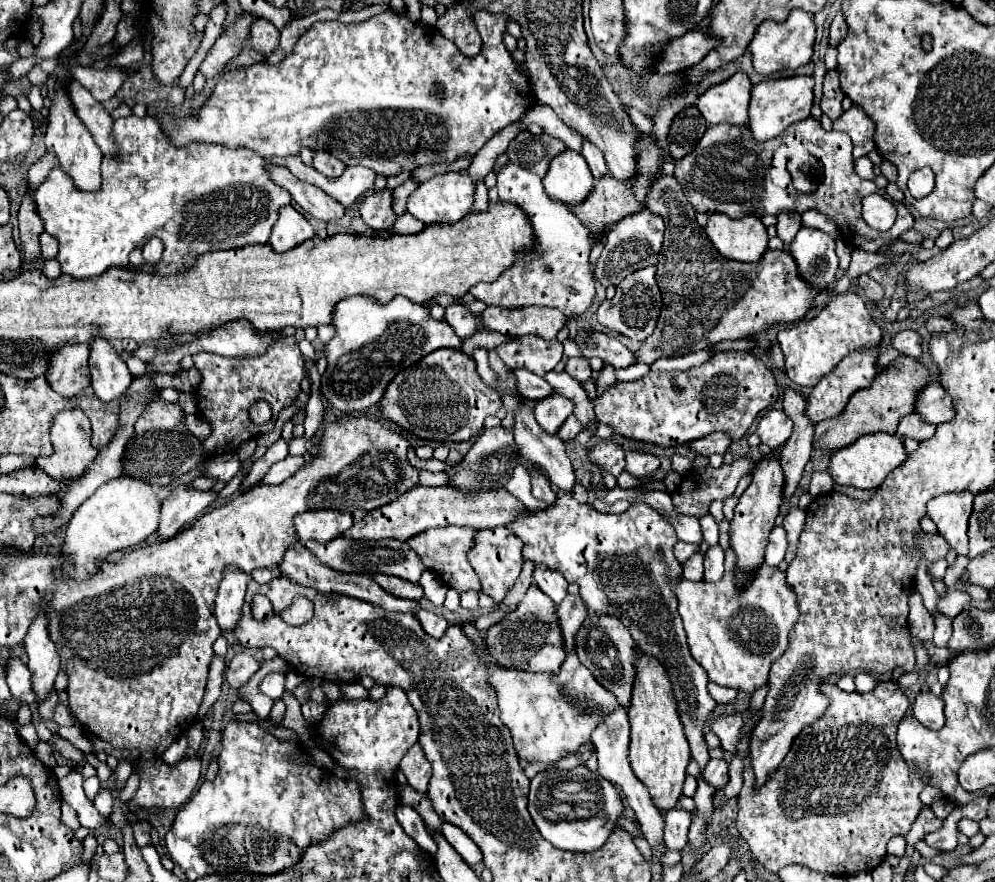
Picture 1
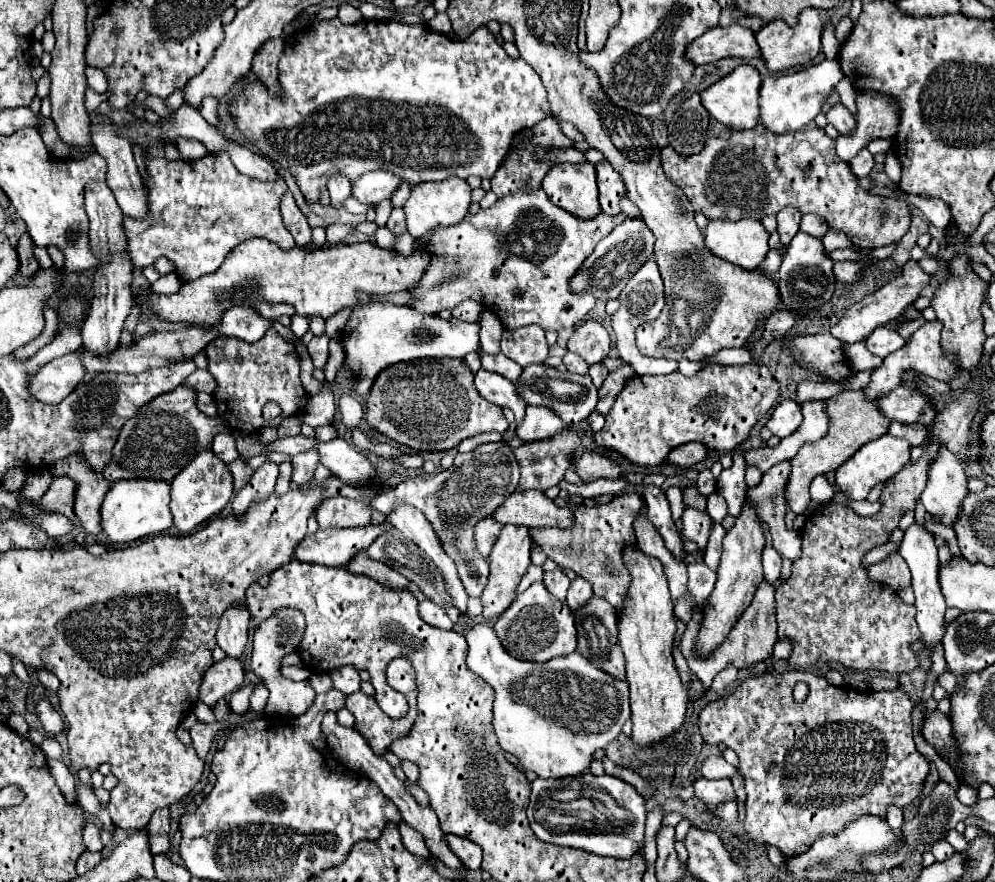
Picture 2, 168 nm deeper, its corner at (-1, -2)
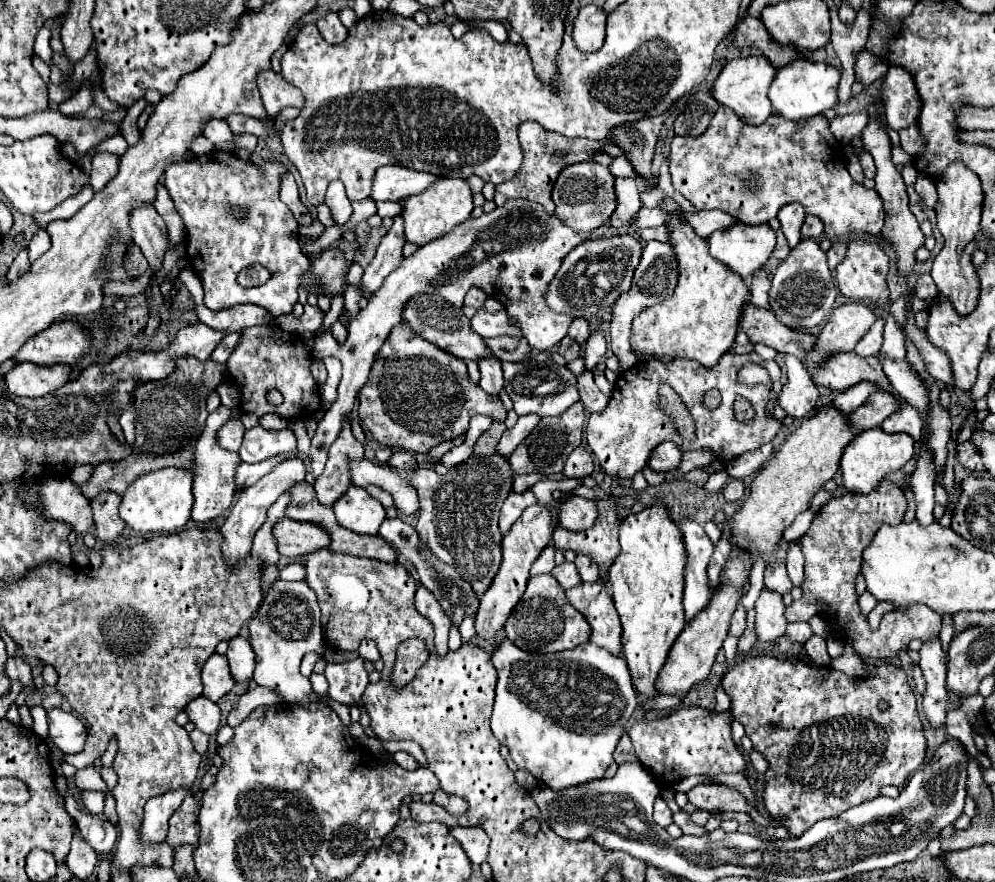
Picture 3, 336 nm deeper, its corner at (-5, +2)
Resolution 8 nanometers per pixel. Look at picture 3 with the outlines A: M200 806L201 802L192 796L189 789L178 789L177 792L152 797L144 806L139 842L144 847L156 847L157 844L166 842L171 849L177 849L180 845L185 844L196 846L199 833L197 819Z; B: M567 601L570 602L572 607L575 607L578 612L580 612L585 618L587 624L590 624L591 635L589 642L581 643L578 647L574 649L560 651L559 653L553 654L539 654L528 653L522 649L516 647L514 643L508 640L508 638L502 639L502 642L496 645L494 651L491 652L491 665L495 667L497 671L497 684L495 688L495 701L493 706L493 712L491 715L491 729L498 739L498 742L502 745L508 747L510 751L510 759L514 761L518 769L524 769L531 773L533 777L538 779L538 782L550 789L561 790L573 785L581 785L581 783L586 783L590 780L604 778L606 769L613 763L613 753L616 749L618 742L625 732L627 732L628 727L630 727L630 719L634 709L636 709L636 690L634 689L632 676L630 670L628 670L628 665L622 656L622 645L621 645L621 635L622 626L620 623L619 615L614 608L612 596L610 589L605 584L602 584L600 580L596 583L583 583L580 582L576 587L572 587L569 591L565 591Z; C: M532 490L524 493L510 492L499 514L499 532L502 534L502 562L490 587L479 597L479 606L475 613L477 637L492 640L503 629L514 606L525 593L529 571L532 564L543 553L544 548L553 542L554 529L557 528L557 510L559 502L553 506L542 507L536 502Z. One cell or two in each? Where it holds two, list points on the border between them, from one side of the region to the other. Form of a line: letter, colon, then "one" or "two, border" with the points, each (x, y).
A: two, border (191, 794), (181, 802), (169, 817), (165, 841)
B: two, border (588, 642), (605, 648), (613, 654), (621, 655)
C: two, border (536, 504), (530, 504), (502, 535)

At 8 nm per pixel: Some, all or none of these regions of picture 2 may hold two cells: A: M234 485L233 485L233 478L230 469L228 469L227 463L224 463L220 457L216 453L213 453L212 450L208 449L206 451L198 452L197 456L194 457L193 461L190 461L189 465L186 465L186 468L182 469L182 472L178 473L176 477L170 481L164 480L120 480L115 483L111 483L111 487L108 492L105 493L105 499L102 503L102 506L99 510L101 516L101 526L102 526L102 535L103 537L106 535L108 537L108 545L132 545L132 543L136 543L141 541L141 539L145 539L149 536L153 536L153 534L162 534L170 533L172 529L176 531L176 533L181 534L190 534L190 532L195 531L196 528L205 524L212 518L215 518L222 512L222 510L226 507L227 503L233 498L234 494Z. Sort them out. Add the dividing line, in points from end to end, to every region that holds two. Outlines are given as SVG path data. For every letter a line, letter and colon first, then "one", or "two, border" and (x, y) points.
A: two, border (171, 482), (169, 508), (173, 517), (174, 528)

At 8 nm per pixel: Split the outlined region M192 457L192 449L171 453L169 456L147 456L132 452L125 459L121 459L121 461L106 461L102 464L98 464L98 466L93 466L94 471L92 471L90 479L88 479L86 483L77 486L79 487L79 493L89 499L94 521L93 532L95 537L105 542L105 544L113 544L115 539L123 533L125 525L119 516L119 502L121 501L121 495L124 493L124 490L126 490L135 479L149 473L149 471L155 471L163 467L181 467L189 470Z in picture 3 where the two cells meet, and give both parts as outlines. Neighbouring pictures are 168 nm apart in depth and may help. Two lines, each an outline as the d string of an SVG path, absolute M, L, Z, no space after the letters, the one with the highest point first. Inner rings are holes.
M193 450L171 453L169 456L147 456L130 453L121 461L106 461L98 466L93 466L94 471L90 479L79 487L79 493L90 500L102 491L112 491L122 495L124 490L141 475L163 467L181 467L189 470Z
M102 491L89 500L94 521L93 532L105 544L113 544L125 529L119 516L120 501L121 495L112 491Z

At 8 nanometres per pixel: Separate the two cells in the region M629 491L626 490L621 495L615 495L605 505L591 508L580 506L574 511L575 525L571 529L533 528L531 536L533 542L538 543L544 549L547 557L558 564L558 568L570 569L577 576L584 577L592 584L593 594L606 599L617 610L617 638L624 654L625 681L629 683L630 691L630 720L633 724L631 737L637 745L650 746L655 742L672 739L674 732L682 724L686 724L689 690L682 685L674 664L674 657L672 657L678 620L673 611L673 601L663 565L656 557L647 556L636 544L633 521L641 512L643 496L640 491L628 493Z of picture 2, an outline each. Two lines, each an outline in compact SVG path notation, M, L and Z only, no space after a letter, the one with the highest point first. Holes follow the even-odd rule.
M629 491L615 495L605 505L591 508L580 506L574 511L575 525L571 529L544 527L531 530L533 542L544 549L547 557L558 564L558 568L570 569L577 576L584 577L592 584L593 594L606 599L616 610L622 608L627 583L630 581L629 571L622 562L622 550L624 546L637 542L633 521L643 506L642 493Z
M636 543L624 546L622 554L630 581L622 608L616 611L617 638L624 654L625 681L629 683L631 737L637 745L650 746L672 739L674 732L686 724L689 690L682 685L672 657L678 620L663 565L656 557L642 552Z

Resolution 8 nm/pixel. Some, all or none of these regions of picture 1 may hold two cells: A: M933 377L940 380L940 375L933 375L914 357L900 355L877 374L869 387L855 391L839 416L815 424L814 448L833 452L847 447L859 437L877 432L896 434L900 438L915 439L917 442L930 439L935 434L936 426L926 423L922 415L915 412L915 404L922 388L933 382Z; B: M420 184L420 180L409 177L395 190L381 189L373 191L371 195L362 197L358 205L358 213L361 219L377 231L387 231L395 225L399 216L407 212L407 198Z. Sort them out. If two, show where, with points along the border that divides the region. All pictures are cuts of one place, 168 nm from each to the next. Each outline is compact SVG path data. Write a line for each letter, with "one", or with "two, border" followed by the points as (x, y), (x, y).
A: two, border (914, 412), (907, 414), (897, 424), (896, 433)
B: two, border (393, 190), (392, 208), (399, 215)

